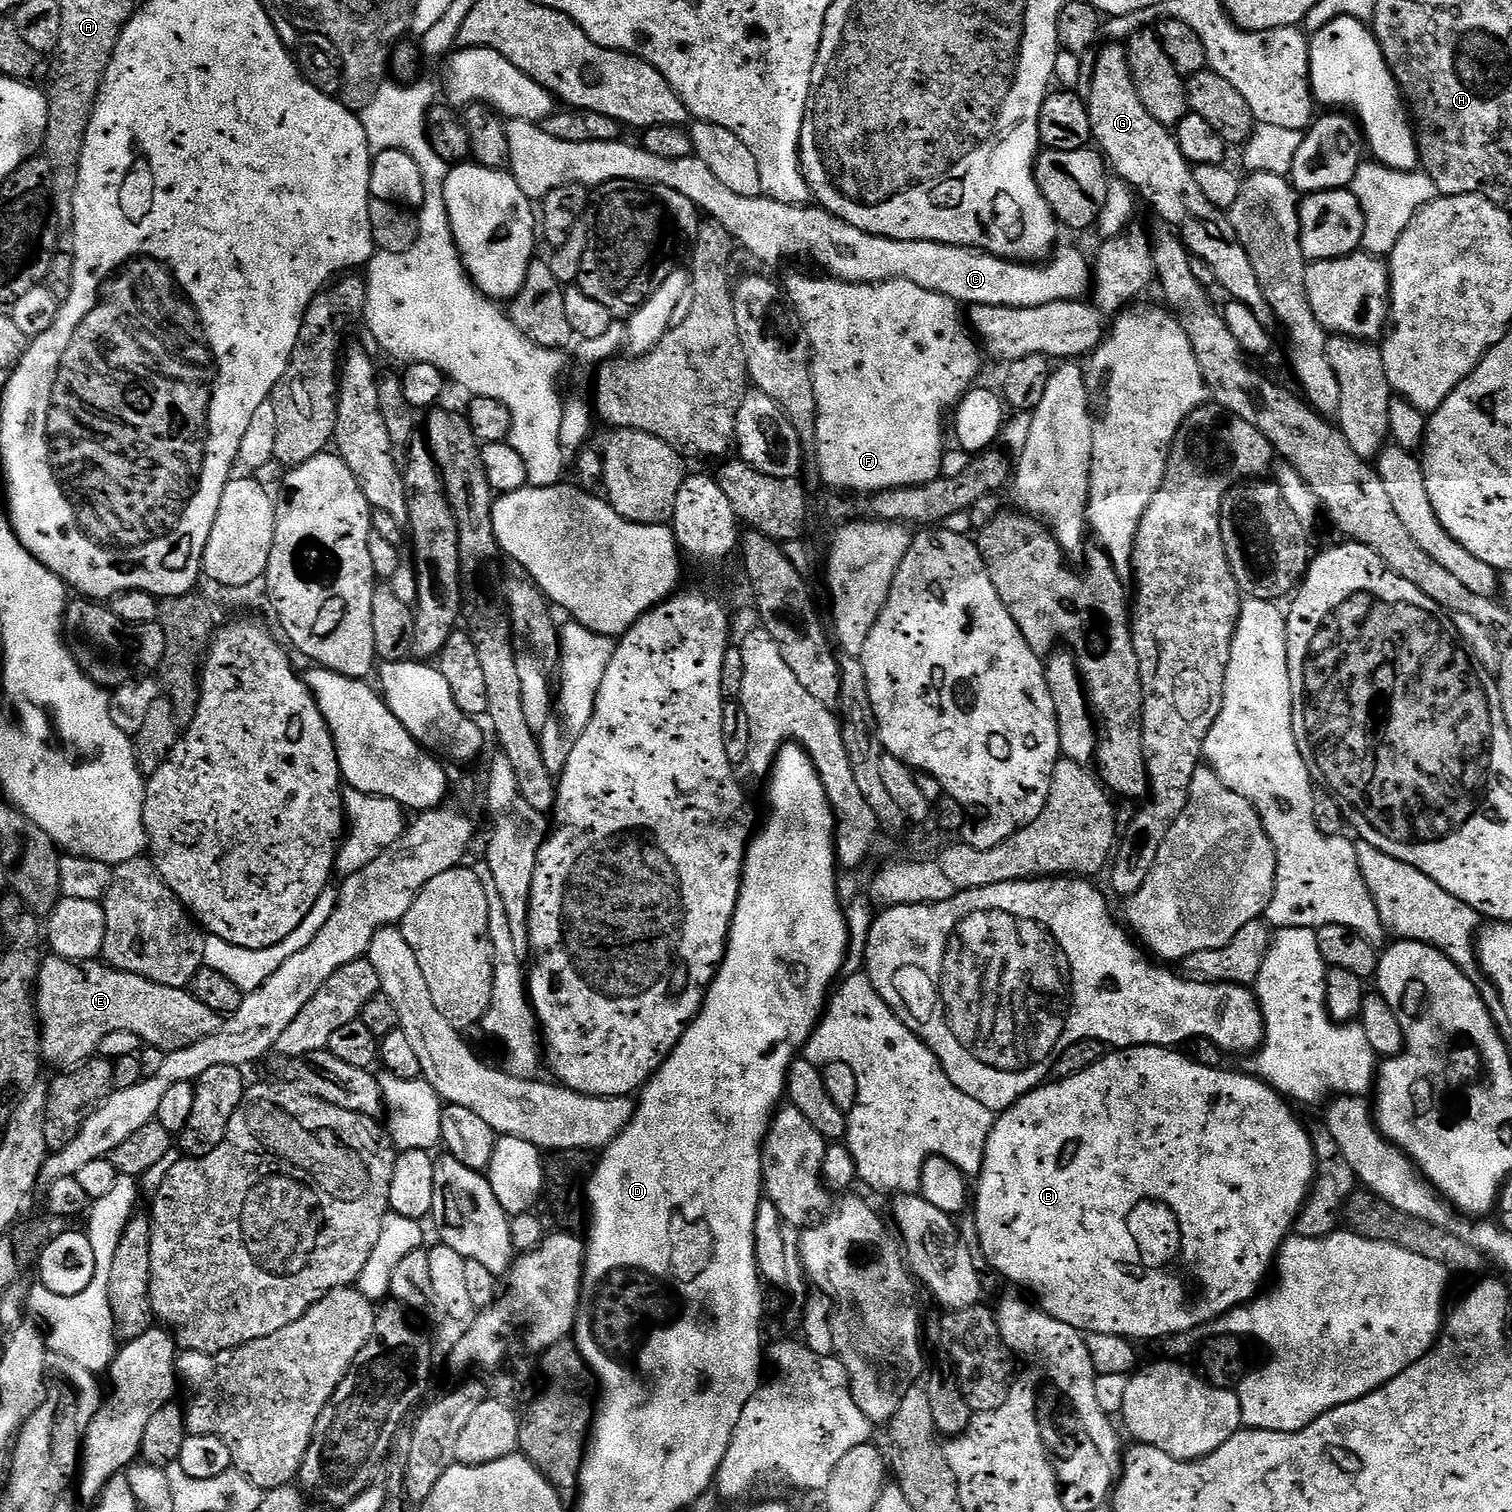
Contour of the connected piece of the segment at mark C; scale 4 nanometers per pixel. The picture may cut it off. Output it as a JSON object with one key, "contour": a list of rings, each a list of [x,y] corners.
{"contour":[[[828,211],[824,214],[822,270],[831,279],[846,281],[847,284],[908,281],[964,306],[1004,305],[1007,308],[1030,309],[1054,301],[1081,299],[1090,286],[1090,266],[1087,259],[1084,260],[1076,250],[1053,258],[1040,265],[1027,264],[944,243],[884,239],[860,231]]]}

